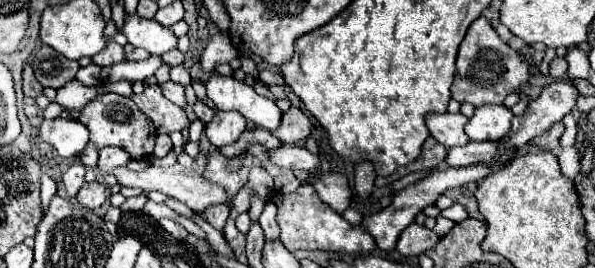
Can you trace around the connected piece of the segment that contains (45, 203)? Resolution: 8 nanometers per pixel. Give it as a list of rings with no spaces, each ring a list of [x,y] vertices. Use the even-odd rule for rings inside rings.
[[[43,175],[43,183],[41,183],[41,209],[43,209],[43,213],[47,213],[53,195],[57,195],[57,183],[49,175]]]

